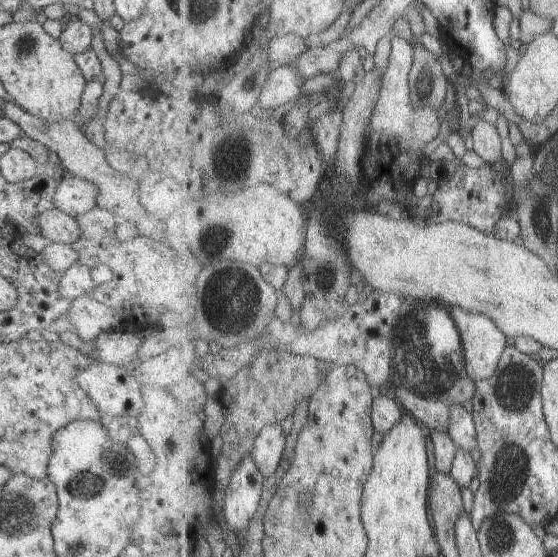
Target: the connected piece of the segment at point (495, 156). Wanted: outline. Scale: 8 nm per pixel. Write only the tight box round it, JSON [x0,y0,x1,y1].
[472,121,504,164]

